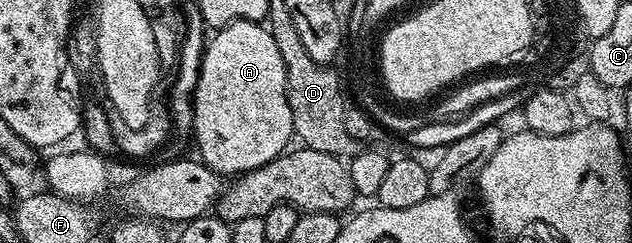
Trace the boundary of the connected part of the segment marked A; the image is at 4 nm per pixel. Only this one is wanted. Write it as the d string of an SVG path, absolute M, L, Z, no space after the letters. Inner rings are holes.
M236 20L234 24L228 24L226 28L218 28L212 33L211 39L206 43L204 56L201 62L201 71L198 74L198 84L194 91L193 108L194 120L192 129L192 139L197 139L197 152L201 163L211 170L221 173L222 177L233 178L242 172L250 172L267 162L274 160L290 147L289 139L294 139L293 119L291 118L291 106L287 102L285 87L287 78L285 77L285 67L283 58L279 55L279 46L275 46L275 38L269 33L268 27L264 23L256 20Z

